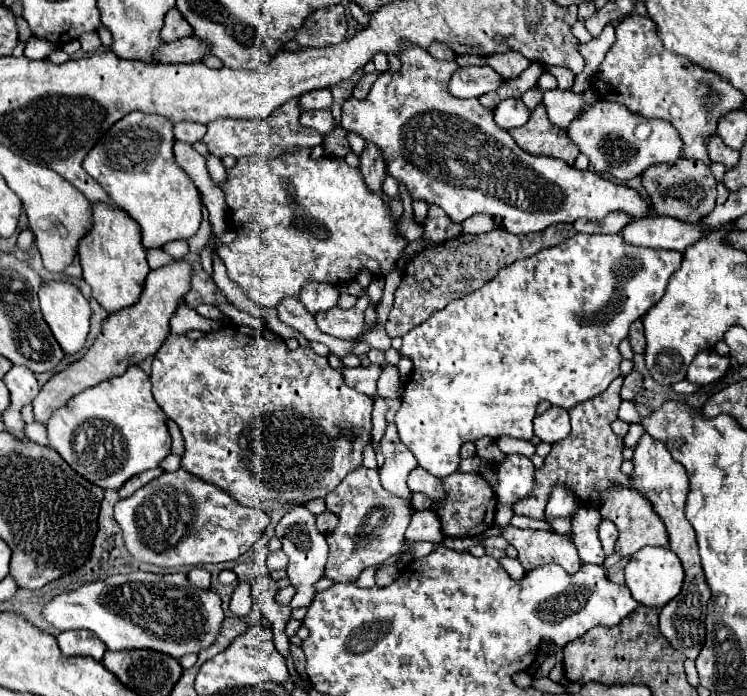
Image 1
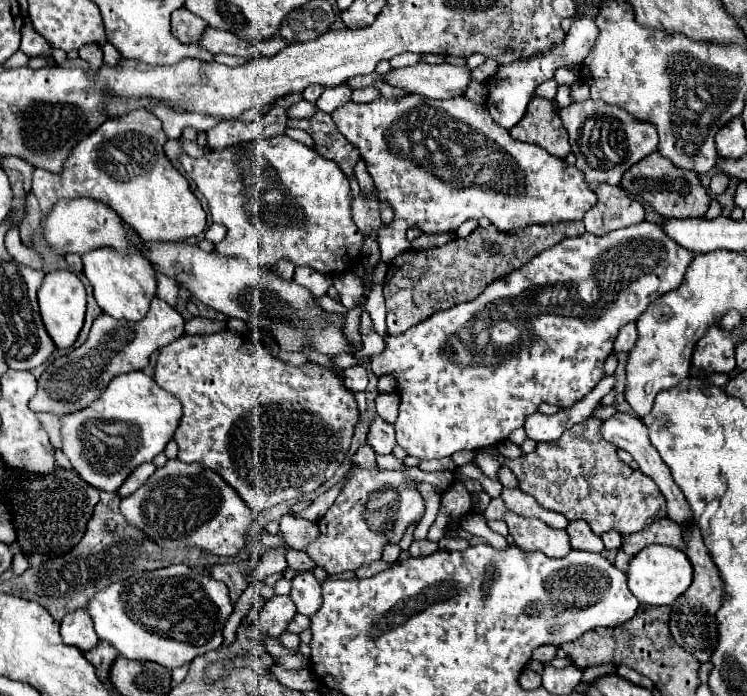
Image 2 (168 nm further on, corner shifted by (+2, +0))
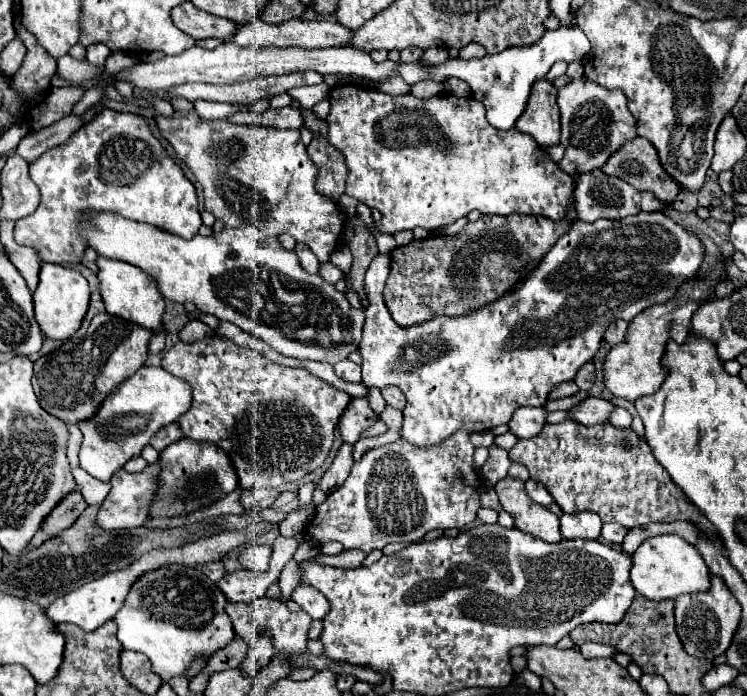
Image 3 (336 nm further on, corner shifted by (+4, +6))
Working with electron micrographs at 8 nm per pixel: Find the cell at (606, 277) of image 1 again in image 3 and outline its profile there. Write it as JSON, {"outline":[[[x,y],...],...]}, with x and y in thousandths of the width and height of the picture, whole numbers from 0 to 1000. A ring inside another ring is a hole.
{"outline":[[[857,305],[835,316],[798,316],[793,322],[771,316],[766,330],[739,353],[728,374],[723,374],[723,382],[707,391],[685,417],[659,437],[621,454],[581,454],[568,466],[535,471],[511,434],[522,371],[506,365],[487,399],[487,417],[495,437],[487,445],[490,466],[479,497],[485,511],[485,549],[503,557],[527,552],[541,563],[544,586],[538,589],[541,606],[535,629],[554,641],[584,641],[613,618],[627,624],[659,618],[669,609],[680,609],[688,589],[696,583],[728,583],[739,557],[766,549],[771,534],[795,514],[809,471],[814,471],[819,460],[833,457],[843,463],[859,445],[900,428],[916,402],[932,397],[940,371],[942,353],[934,339],[916,330],[886,305]]]}

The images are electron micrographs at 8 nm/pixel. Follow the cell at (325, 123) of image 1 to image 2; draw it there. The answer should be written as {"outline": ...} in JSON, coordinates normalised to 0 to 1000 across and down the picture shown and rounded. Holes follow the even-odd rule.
{"outline":[[[402,144],[402,147],[396,147],[394,152],[388,152],[383,158],[383,167],[386,170],[415,170],[420,161],[423,161],[423,152],[420,149],[415,149],[410,144]]]}

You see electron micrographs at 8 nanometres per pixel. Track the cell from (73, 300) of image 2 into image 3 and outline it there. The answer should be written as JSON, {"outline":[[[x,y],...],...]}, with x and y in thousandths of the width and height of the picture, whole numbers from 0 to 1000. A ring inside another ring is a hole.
{"outline":[[[56,379],[54,388],[54,408],[46,420],[46,445],[48,460],[56,471],[56,477],[70,489],[88,489],[94,486],[110,466],[110,457],[118,445],[120,434],[120,414],[115,399],[94,385],[94,382],[78,382],[78,379]]]}

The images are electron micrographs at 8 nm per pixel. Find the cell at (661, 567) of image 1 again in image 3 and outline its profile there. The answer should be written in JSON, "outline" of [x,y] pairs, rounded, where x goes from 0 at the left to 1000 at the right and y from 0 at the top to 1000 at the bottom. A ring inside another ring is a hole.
{"outline":[[[892,767],[892,770],[867,773],[862,776],[862,782],[857,782],[854,793],[846,796],[843,830],[851,851],[865,856],[867,862],[892,862],[892,859],[902,862],[910,853],[948,848],[950,819],[926,782],[921,782],[910,770]]]}

